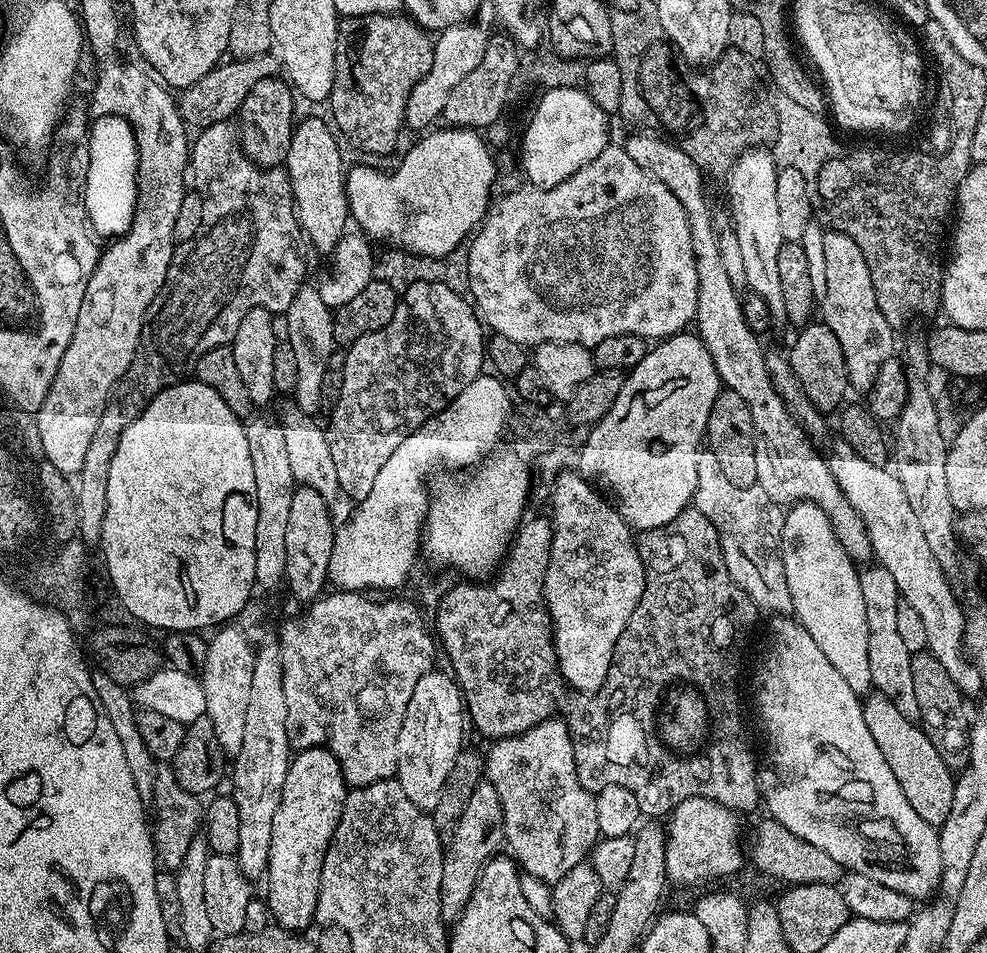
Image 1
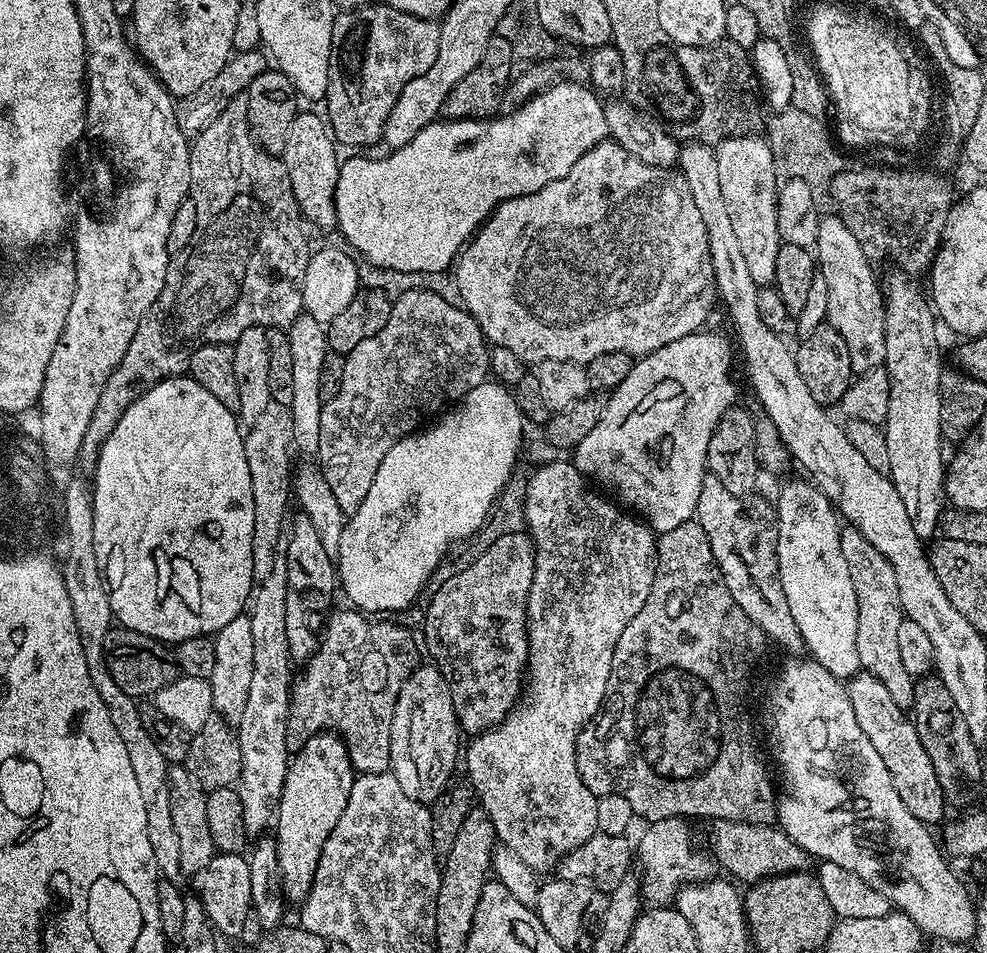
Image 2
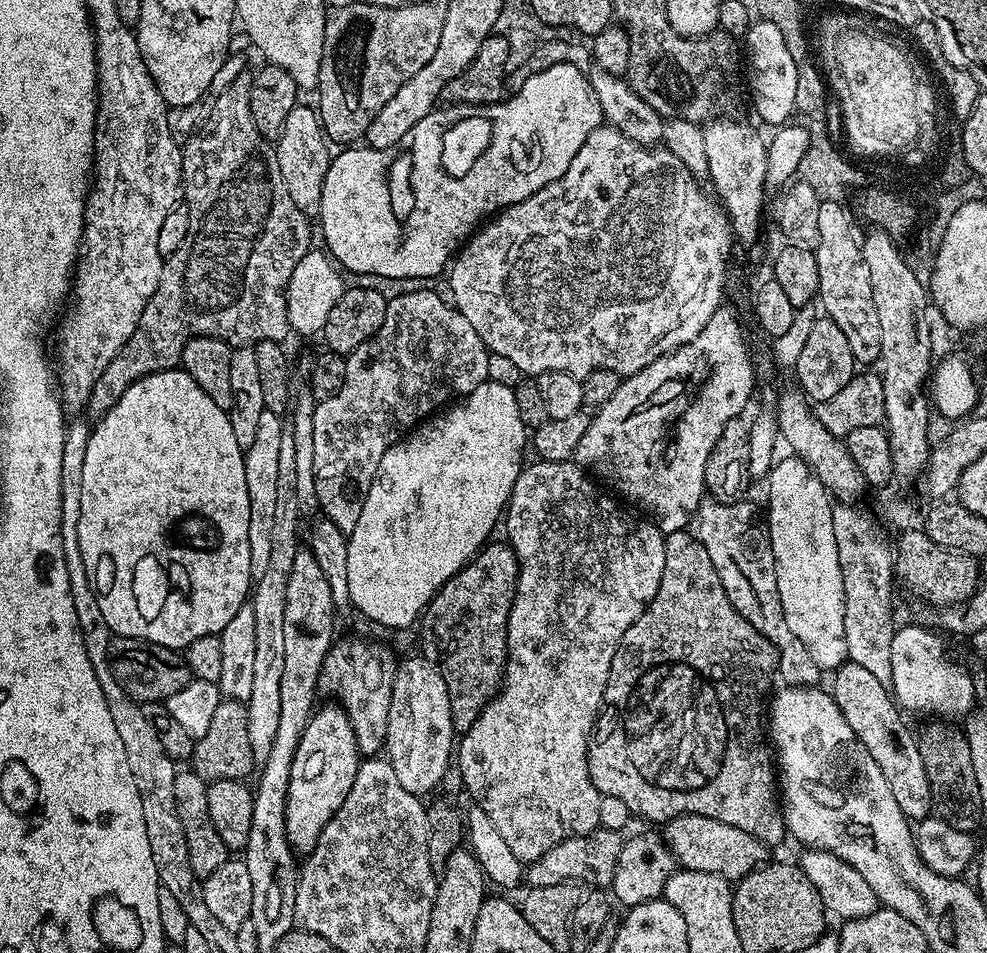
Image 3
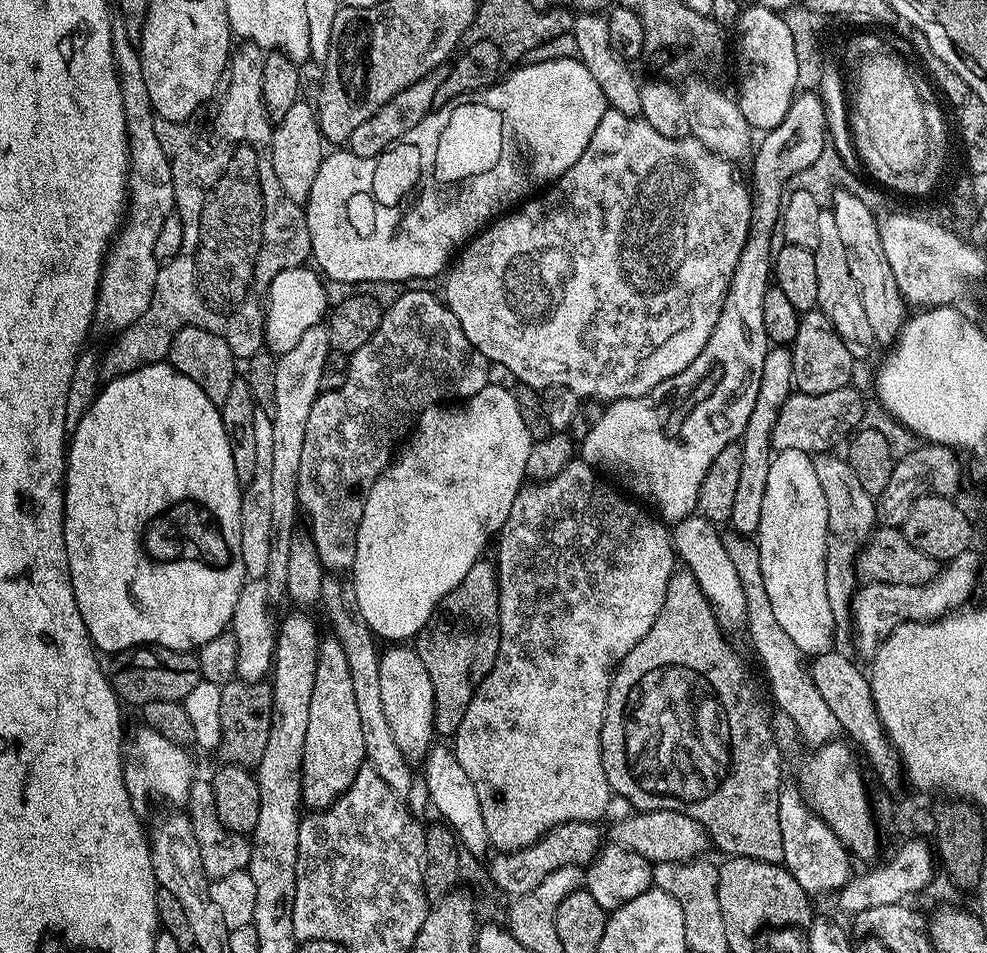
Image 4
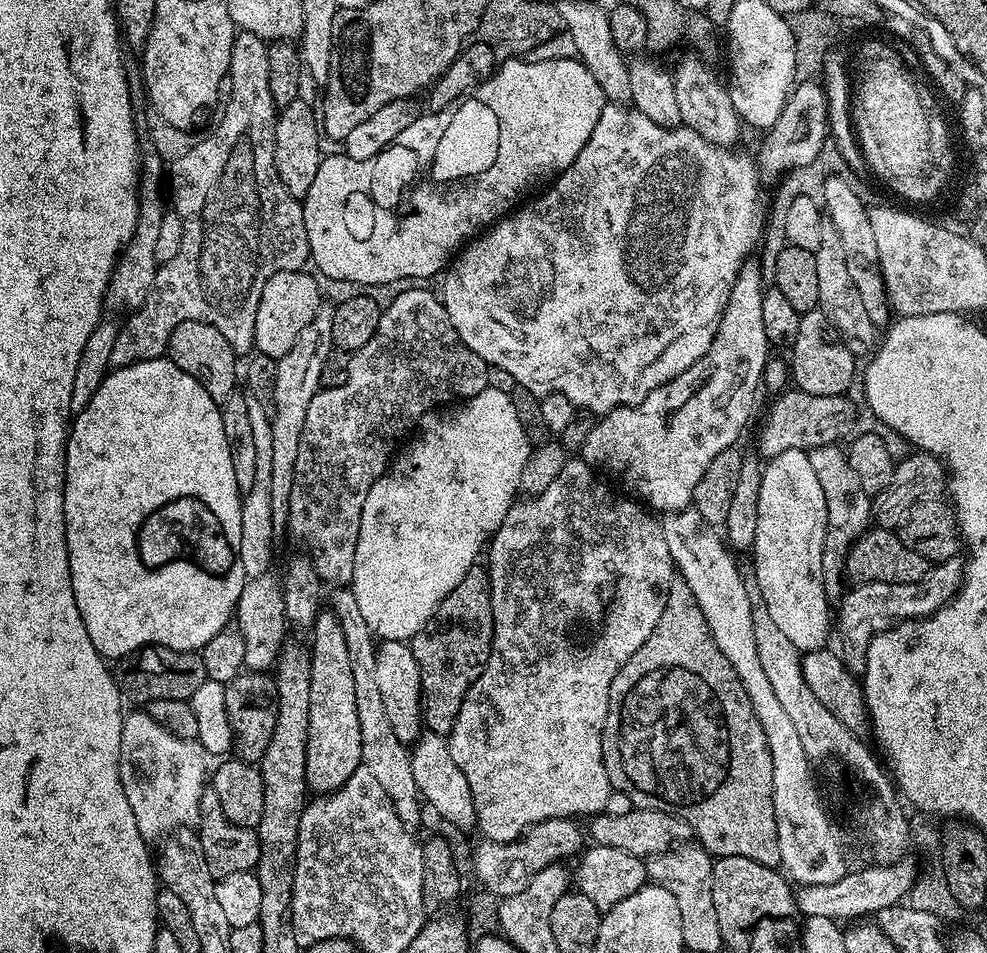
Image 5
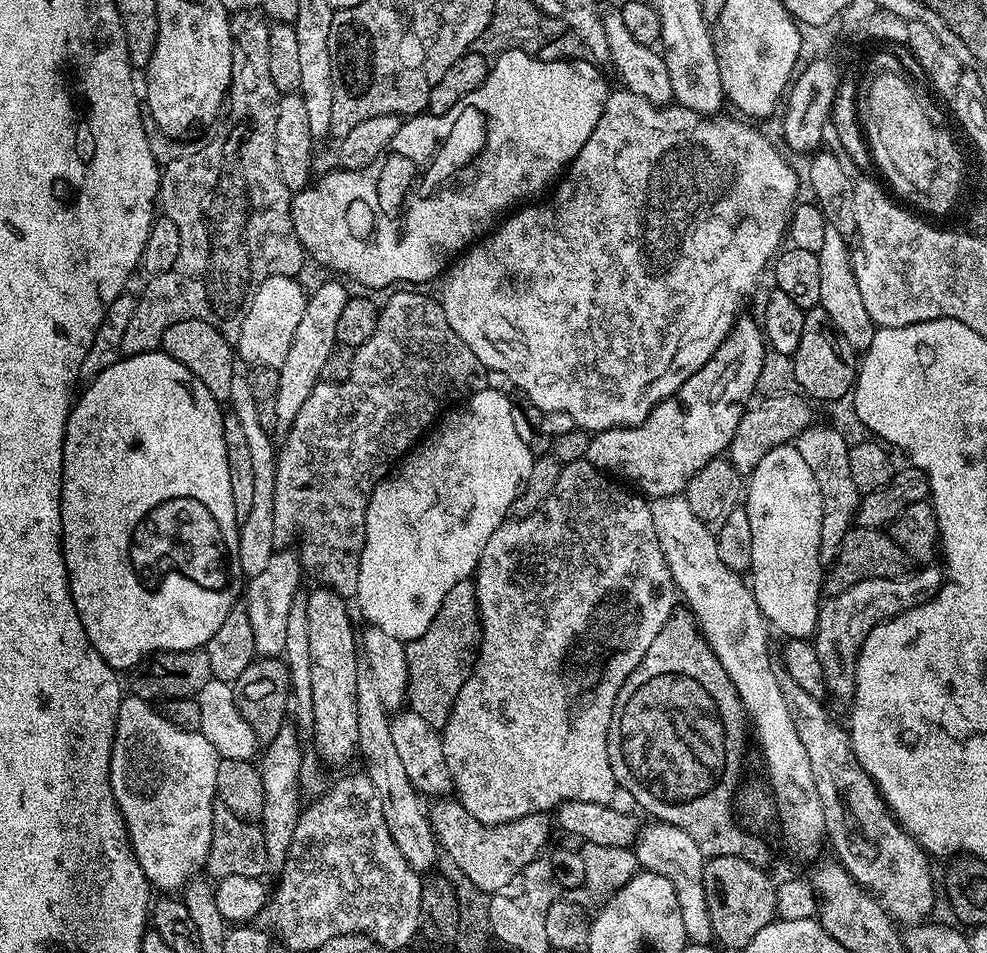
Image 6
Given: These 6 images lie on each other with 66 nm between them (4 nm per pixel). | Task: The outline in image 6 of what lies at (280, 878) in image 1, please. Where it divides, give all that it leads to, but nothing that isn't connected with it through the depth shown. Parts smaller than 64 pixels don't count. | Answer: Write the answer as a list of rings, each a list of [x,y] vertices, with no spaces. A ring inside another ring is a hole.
[[[313,587],[313,592],[307,593],[306,622],[310,625],[310,674],[312,675],[312,727],[310,735],[316,743],[315,755],[319,756],[325,765],[344,764],[357,751],[358,742],[358,666],[362,663],[358,655],[358,632],[352,629],[352,616],[348,613],[349,601],[339,596],[332,588]]]

